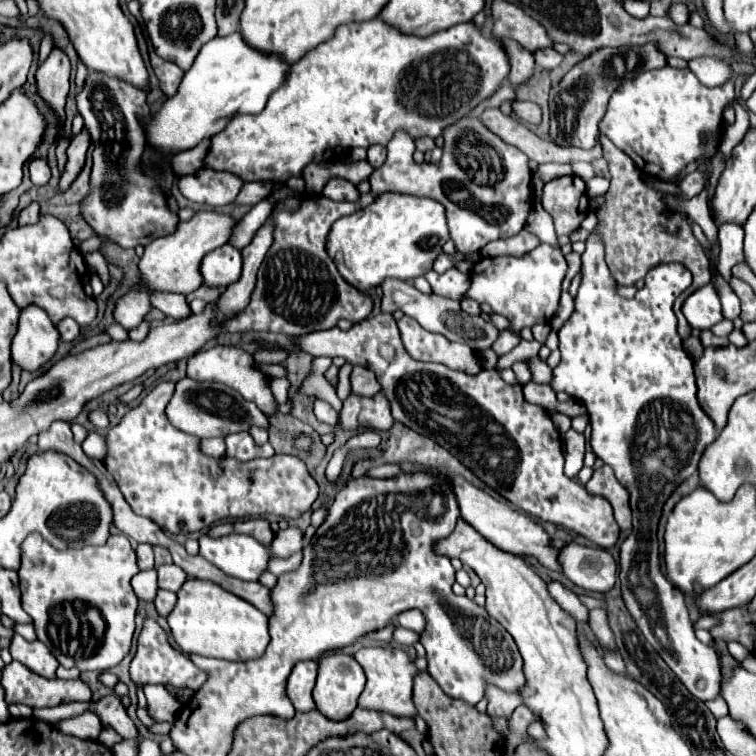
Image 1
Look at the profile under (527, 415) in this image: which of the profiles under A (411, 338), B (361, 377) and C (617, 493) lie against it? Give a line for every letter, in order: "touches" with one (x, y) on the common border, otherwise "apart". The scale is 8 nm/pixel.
A: touches (431, 362)
B: touches (373, 372)
C: touches (609, 504)

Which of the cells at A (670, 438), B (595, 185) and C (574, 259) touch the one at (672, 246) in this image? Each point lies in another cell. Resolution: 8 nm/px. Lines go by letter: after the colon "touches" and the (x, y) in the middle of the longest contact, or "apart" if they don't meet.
A: touches (679, 264)
B: touches (608, 188)
C: apart

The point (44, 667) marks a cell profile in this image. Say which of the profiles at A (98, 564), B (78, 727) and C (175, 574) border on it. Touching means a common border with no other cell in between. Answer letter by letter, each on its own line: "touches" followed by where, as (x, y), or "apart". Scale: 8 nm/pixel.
A: touches (49, 650)
B: apart
C: apart

